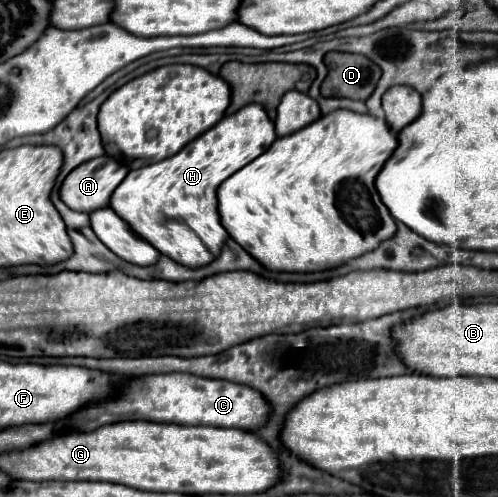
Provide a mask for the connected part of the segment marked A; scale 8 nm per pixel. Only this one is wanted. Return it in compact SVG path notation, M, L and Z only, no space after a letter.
M102 155L78 165L62 183L60 199L74 211L92 213L108 207L110 195L128 175L128 167Z

